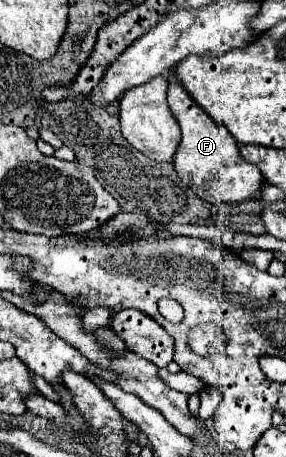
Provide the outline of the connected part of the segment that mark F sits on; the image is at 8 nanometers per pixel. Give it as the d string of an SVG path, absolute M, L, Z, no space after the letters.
M173 70L169 72L169 92L167 102L171 114L181 126L181 144L175 154L175 170L185 186L189 186L201 200L211 204L243 204L257 200L263 186L261 170L241 158L235 138L225 126L219 126L207 112L203 112L187 96L181 84L177 84Z

